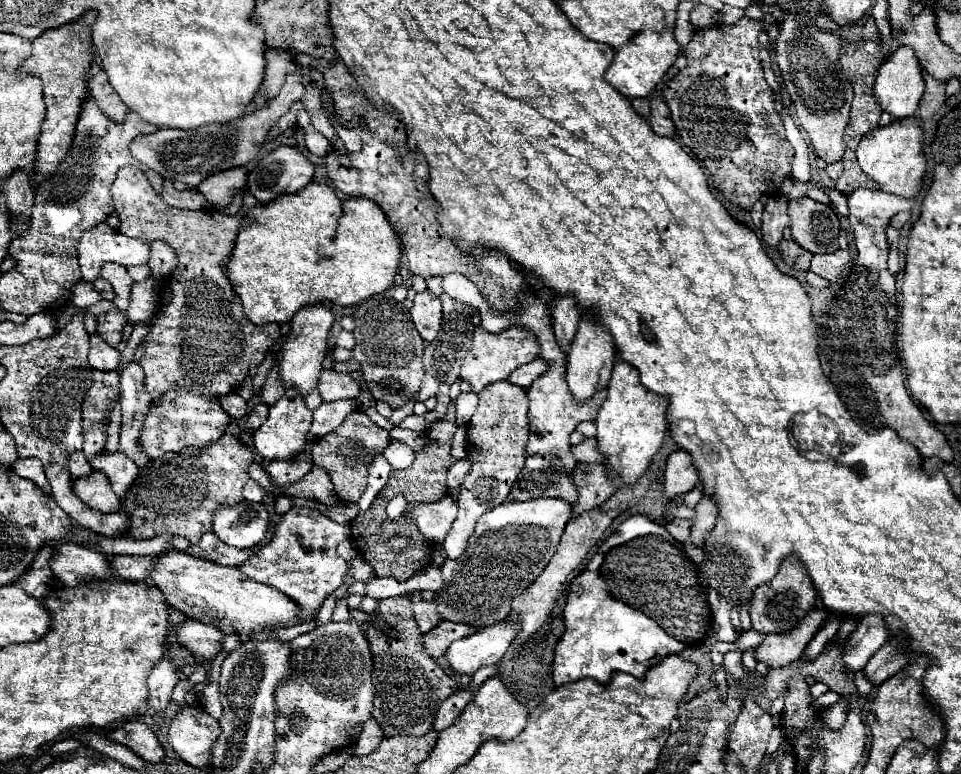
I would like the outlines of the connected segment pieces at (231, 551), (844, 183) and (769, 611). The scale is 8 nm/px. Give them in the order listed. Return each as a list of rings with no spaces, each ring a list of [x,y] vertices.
[[[212,532],[202,534],[200,542],[196,546],[190,546],[188,552],[192,556],[198,556],[202,560],[210,560],[222,566],[238,566],[242,564],[242,560],[248,560],[252,554],[252,550],[238,550],[238,548],[230,548],[228,544],[222,544]]]
[[[844,168],[844,174],[834,182],[834,188],[844,194],[844,196],[850,196],[856,188],[870,188],[870,190],[876,190],[880,188],[872,178],[864,176],[860,168]]]
[[[792,554],[786,556],[778,568],[778,574],[770,580],[770,584],[758,586],[754,590],[754,596],[750,600],[750,618],[752,626],[758,632],[786,632],[798,624],[800,618],[810,612],[816,604],[816,592],[812,586],[812,580],[806,570],[802,570],[802,562]]]

